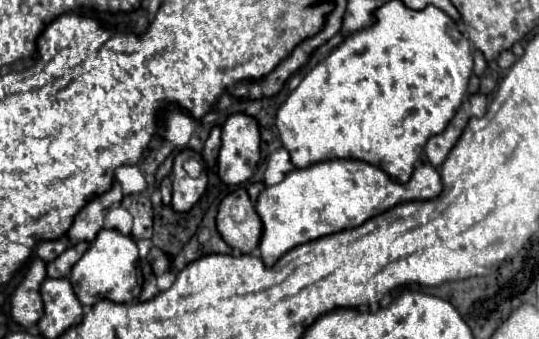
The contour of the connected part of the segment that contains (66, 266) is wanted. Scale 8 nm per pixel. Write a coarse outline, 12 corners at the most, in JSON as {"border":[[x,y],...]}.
{"border":[[89,242],[69,246],[47,264],[49,278],[67,278]]}

